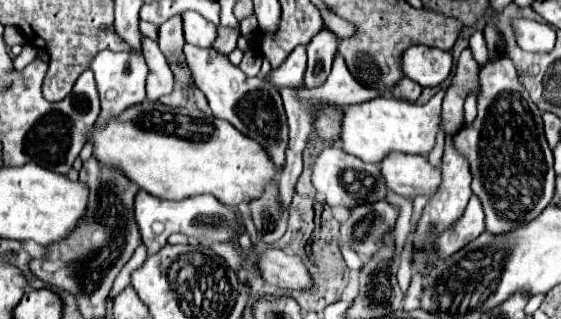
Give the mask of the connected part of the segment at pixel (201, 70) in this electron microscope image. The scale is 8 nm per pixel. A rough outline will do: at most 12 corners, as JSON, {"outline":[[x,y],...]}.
{"outline":[[185,44],[217,118],[285,164],[287,118],[269,80]]}

